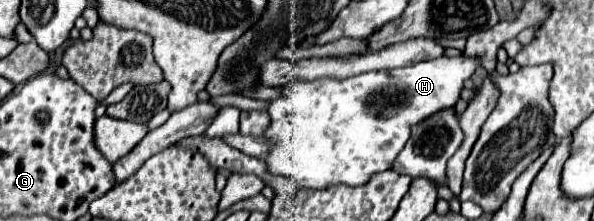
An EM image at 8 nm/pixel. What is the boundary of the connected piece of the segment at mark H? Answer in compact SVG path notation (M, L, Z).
M464 54L458 58L434 58L426 62L418 62L408 68L394 70L372 70L364 74L356 74L350 78L316 78L310 82L290 82L284 86L282 94L270 100L270 126L266 128L264 140L270 144L268 154L262 158L266 162L266 170L274 176L288 176L298 184L298 188L330 188L338 184L346 186L362 186L374 174L390 170L396 156L404 148L410 138L410 130L414 124L430 118L430 114L452 110L460 100L460 92L464 88L464 80L468 80L478 62L474 58L466 58Z

